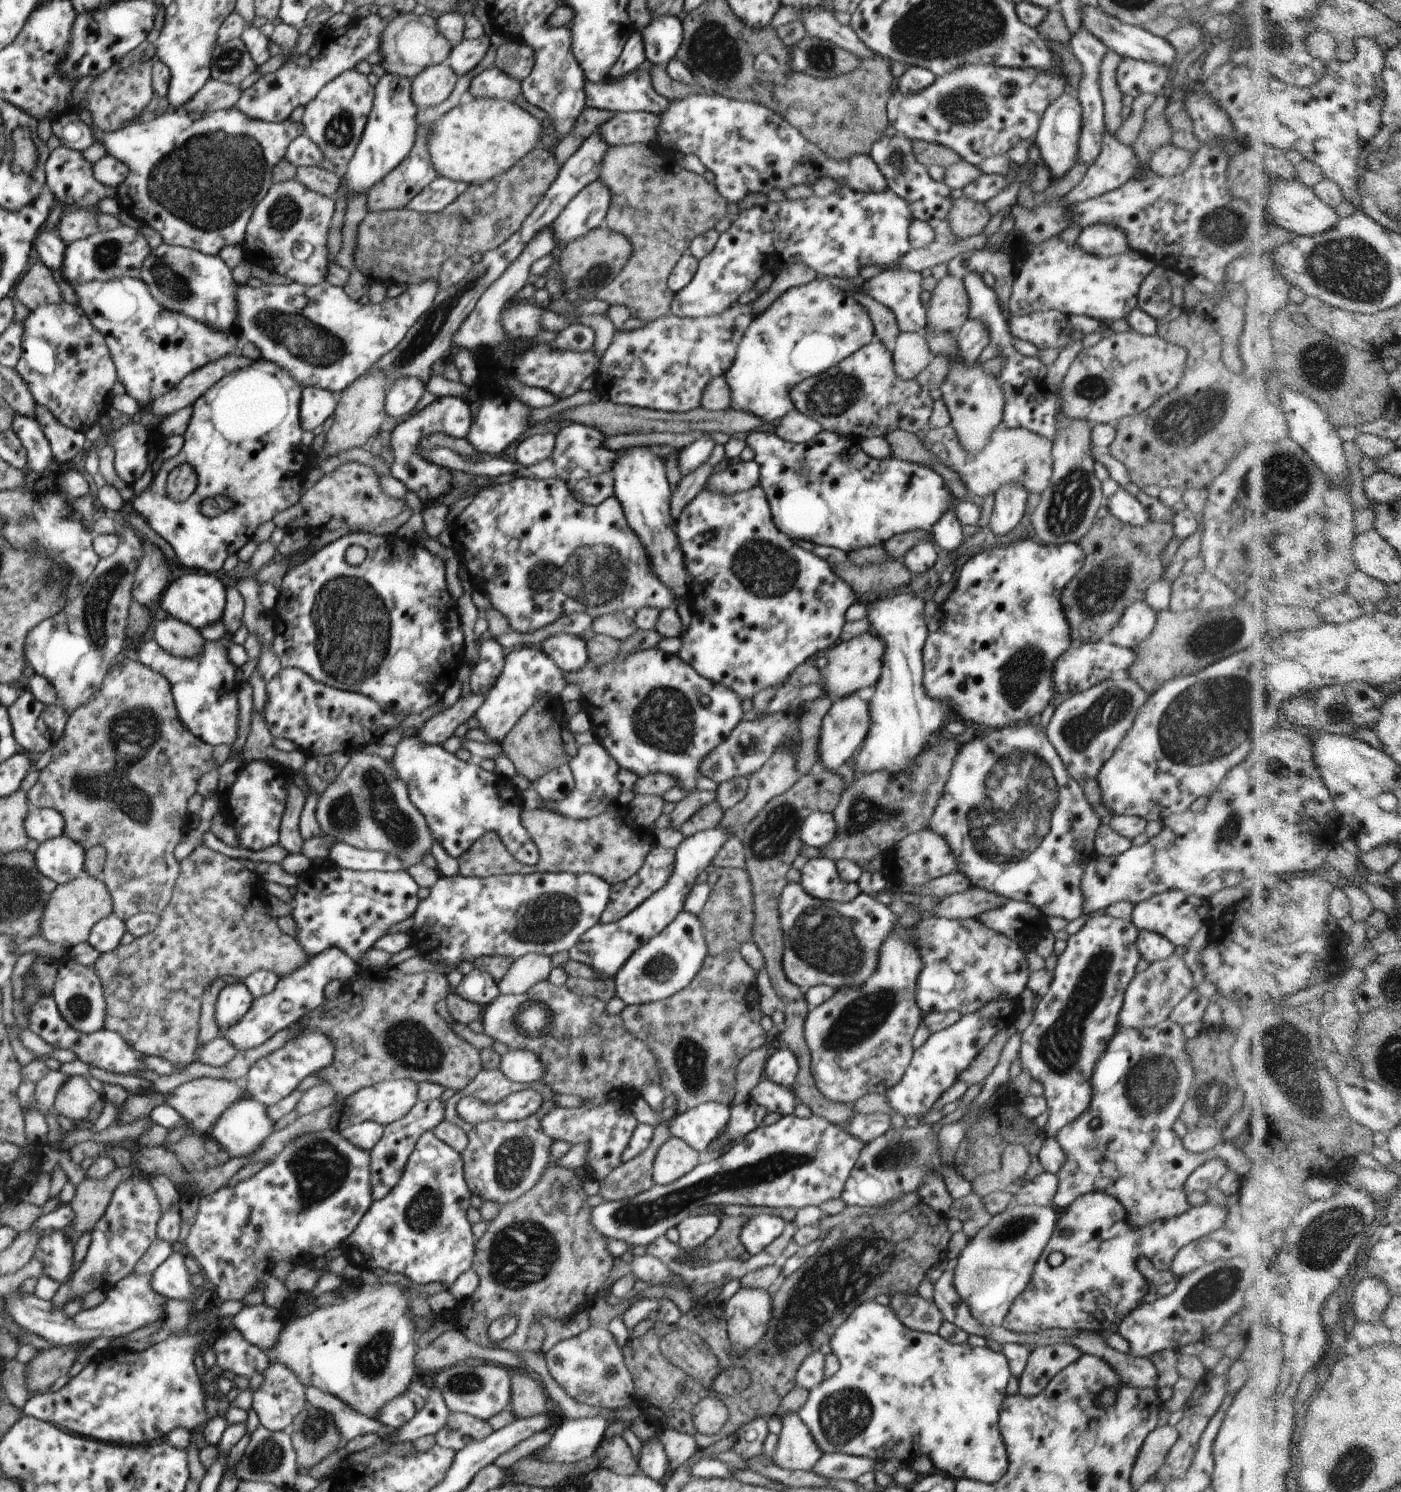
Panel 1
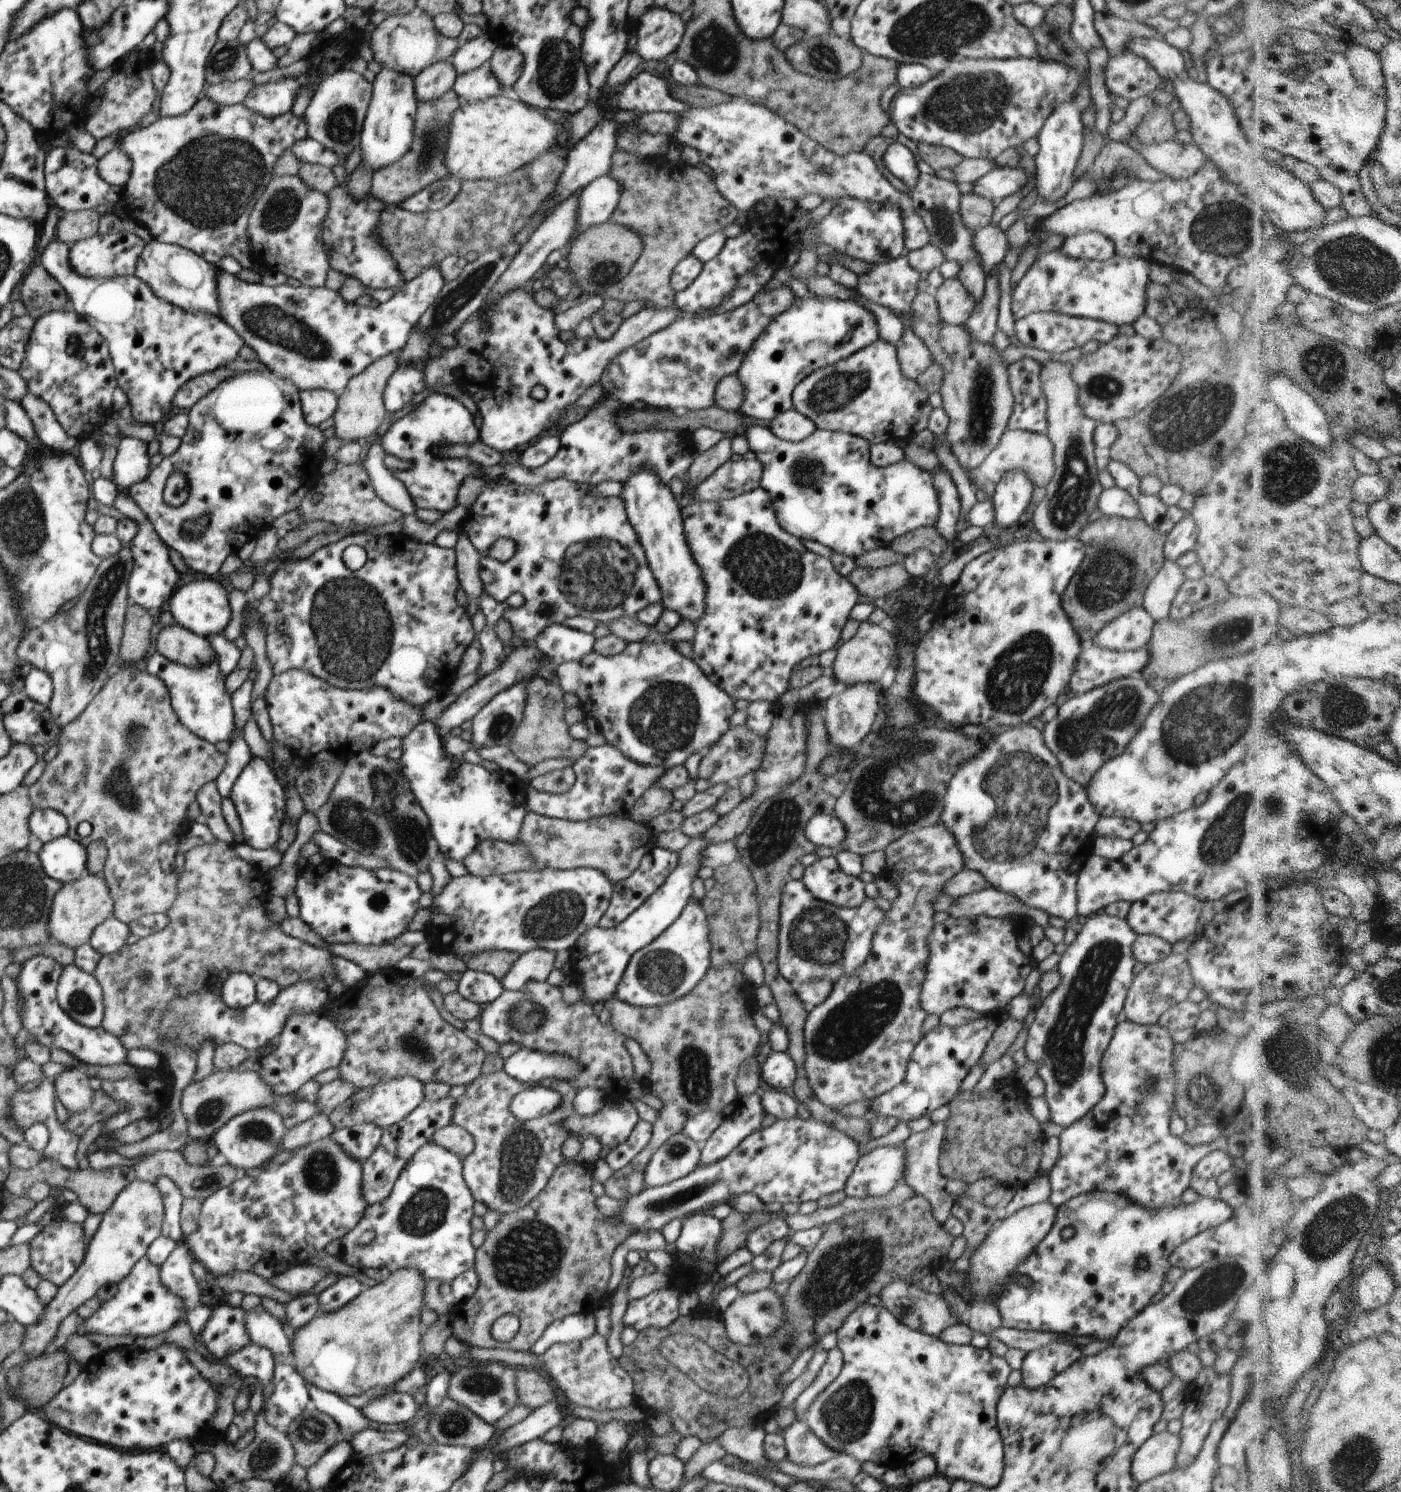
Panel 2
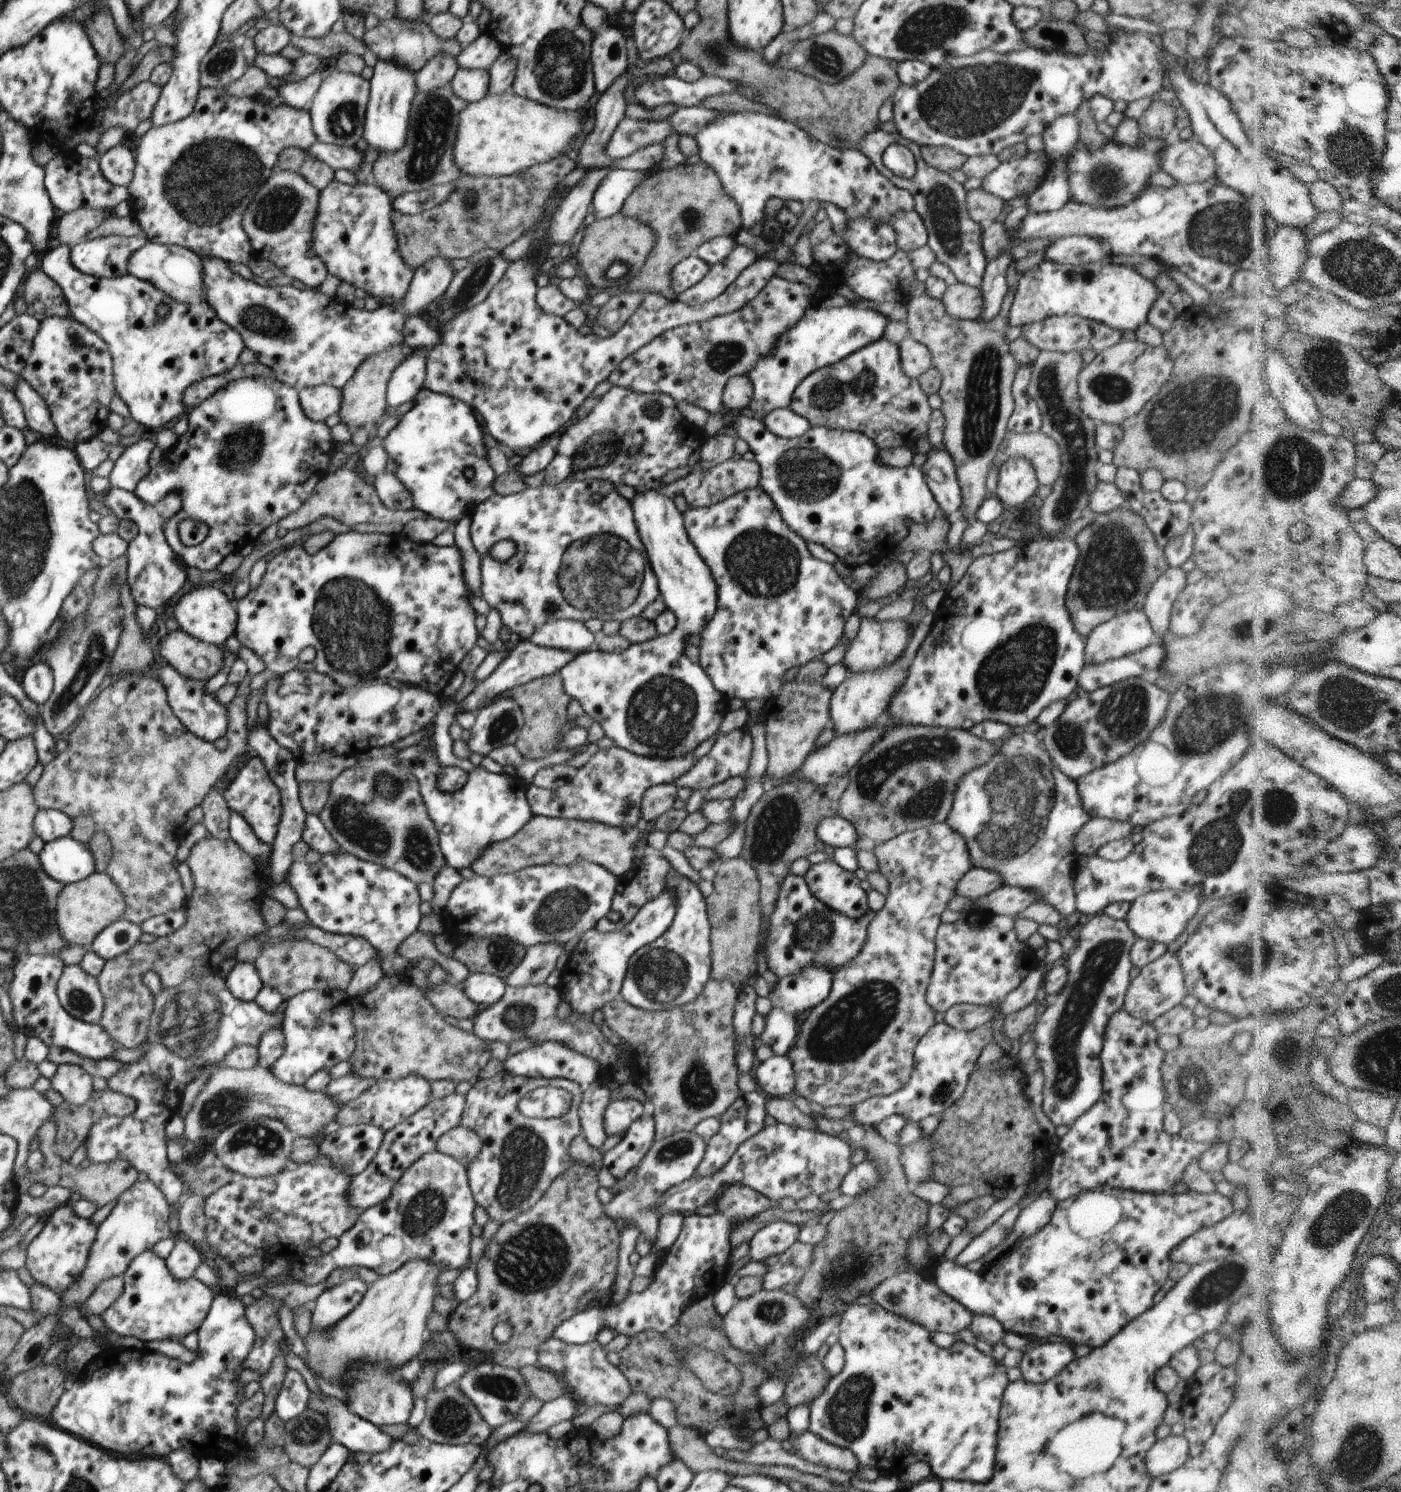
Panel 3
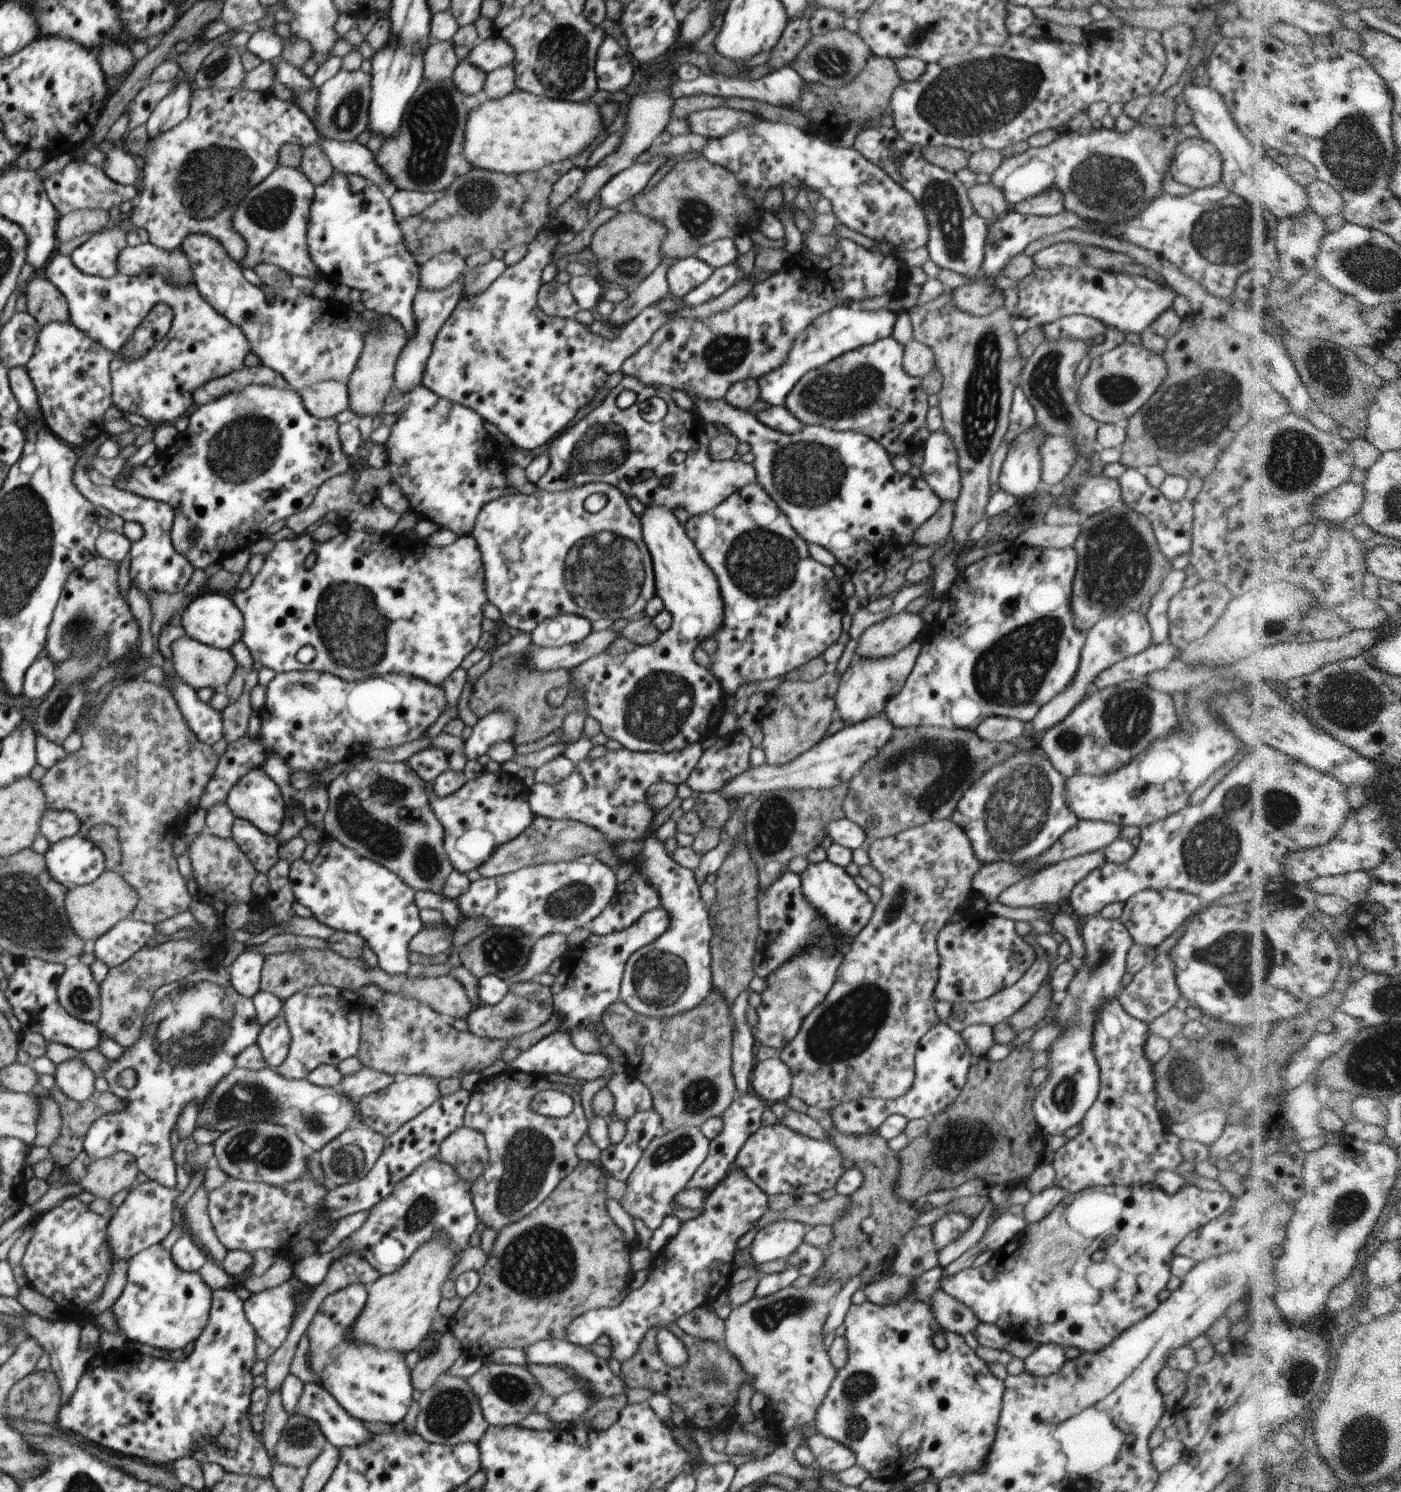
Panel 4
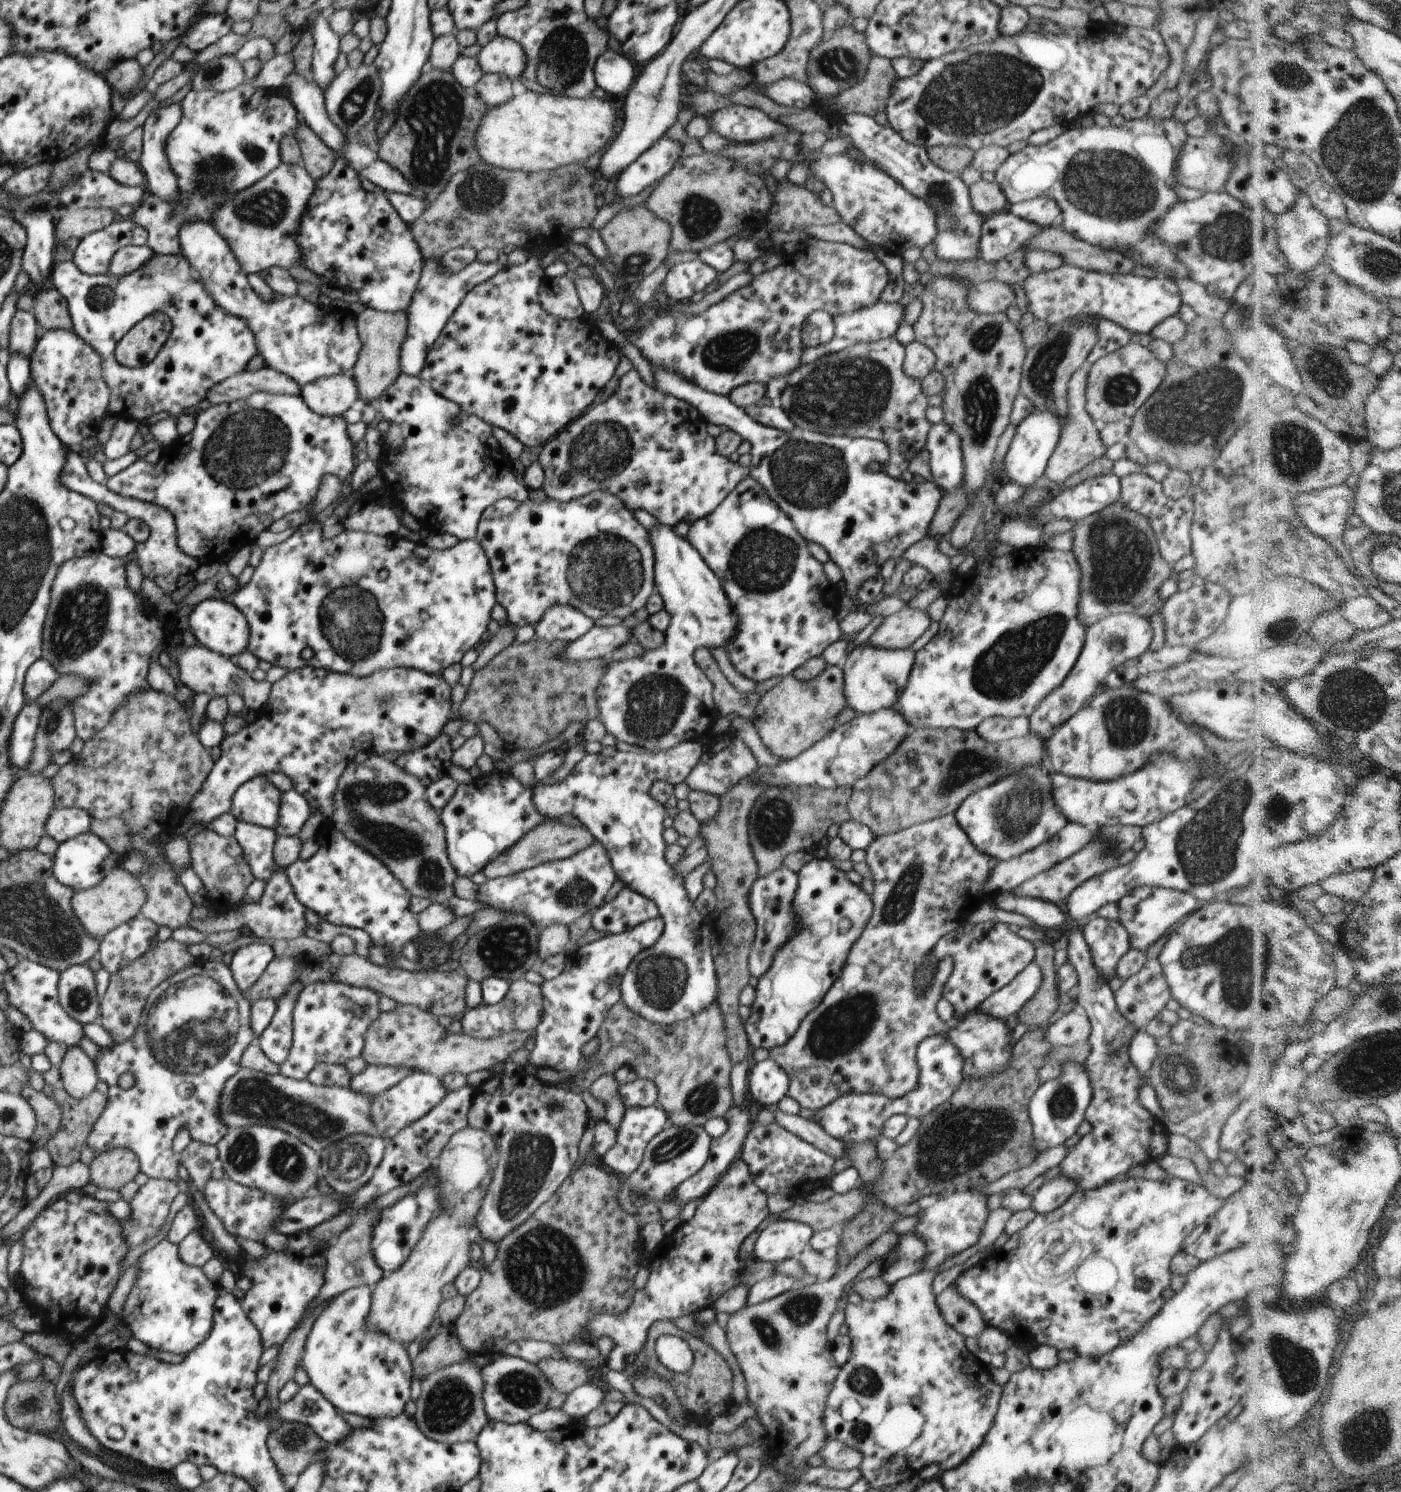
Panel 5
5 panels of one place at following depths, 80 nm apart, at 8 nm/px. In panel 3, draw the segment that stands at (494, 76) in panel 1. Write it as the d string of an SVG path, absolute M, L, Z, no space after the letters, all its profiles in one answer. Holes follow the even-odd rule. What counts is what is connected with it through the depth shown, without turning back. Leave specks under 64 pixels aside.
M460 67L450 82L454 94L475 103L483 99L489 87L490 74L486 69L467 69Z

